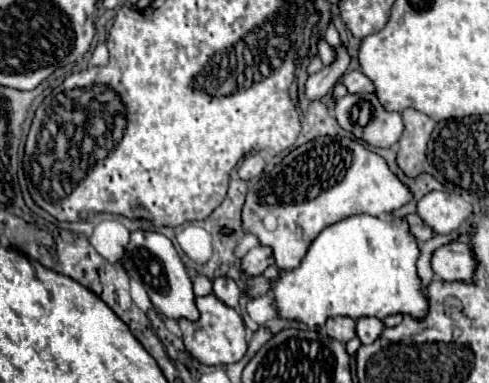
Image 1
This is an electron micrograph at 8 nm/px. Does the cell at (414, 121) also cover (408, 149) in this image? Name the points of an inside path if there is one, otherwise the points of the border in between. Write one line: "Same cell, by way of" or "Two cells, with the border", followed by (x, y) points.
Same cell, by way of (417, 138)

